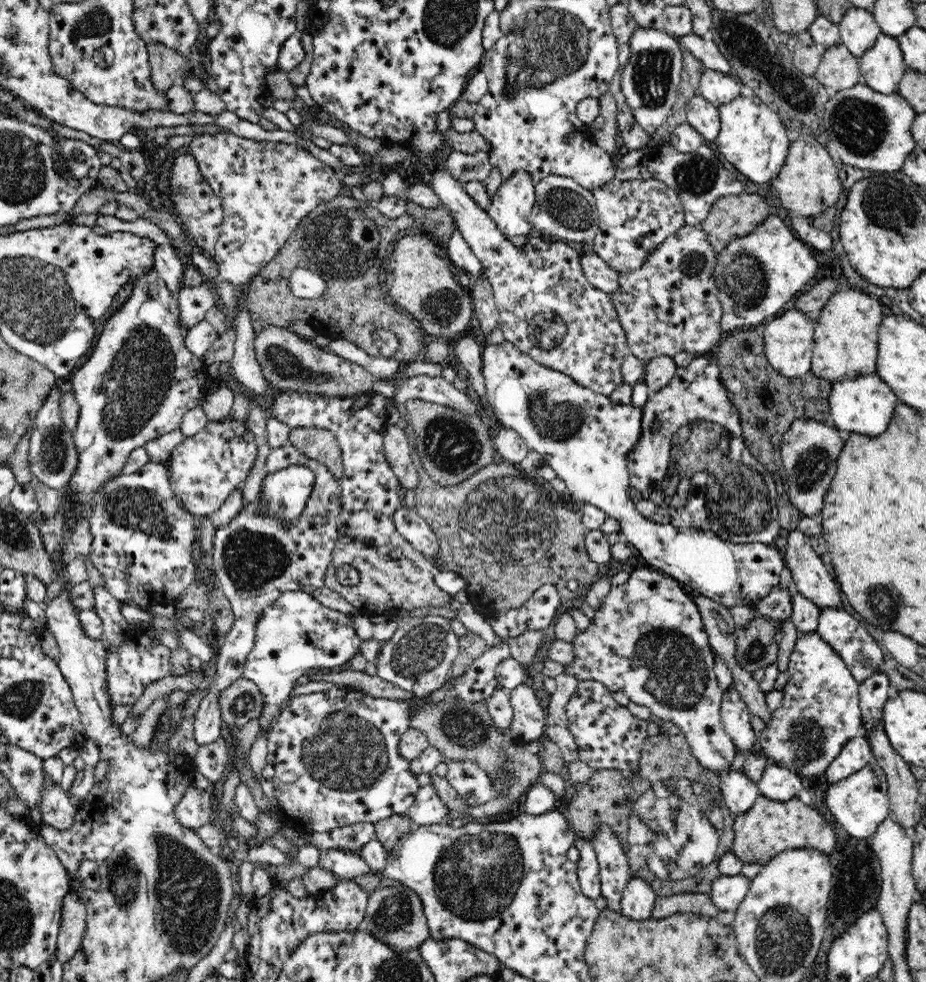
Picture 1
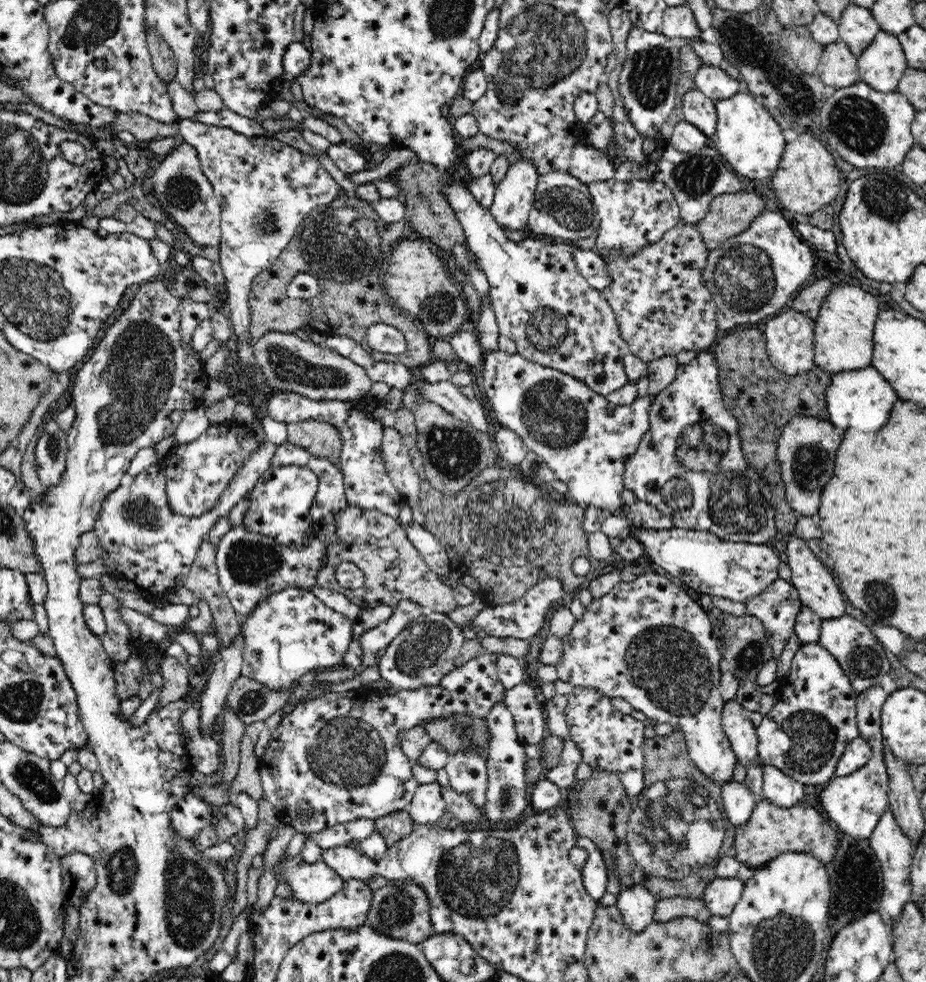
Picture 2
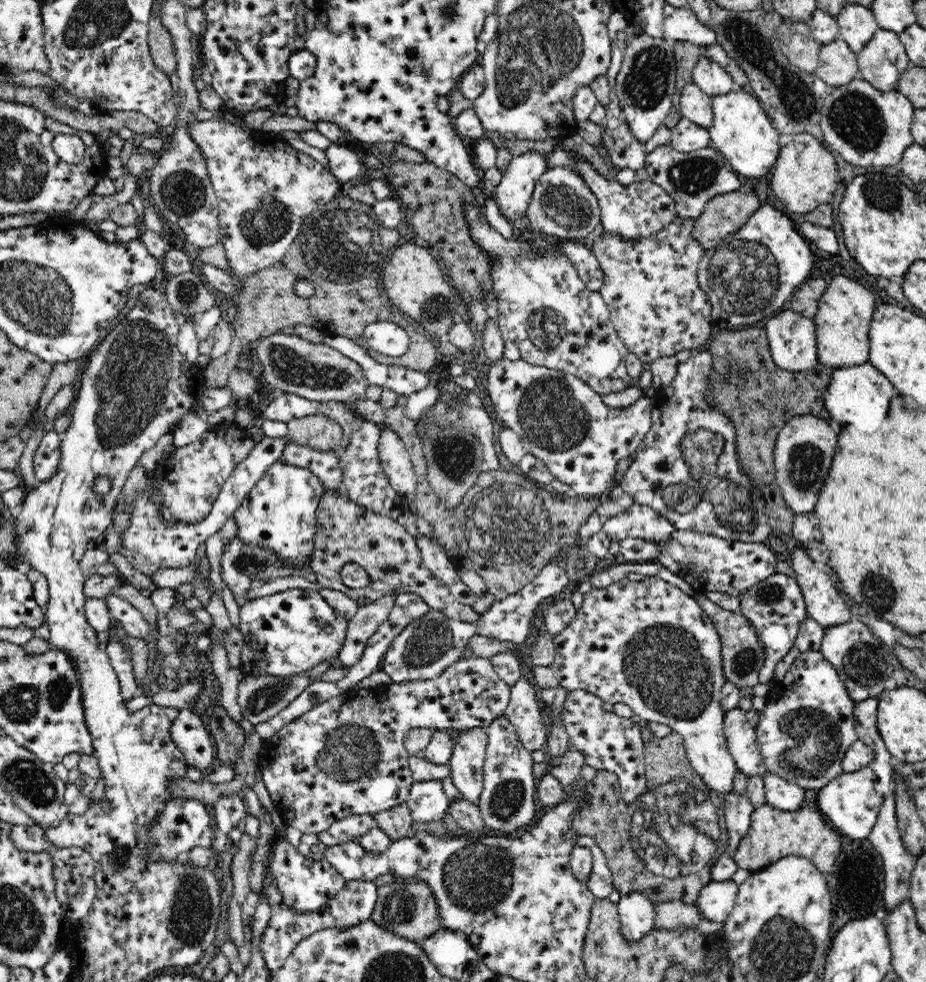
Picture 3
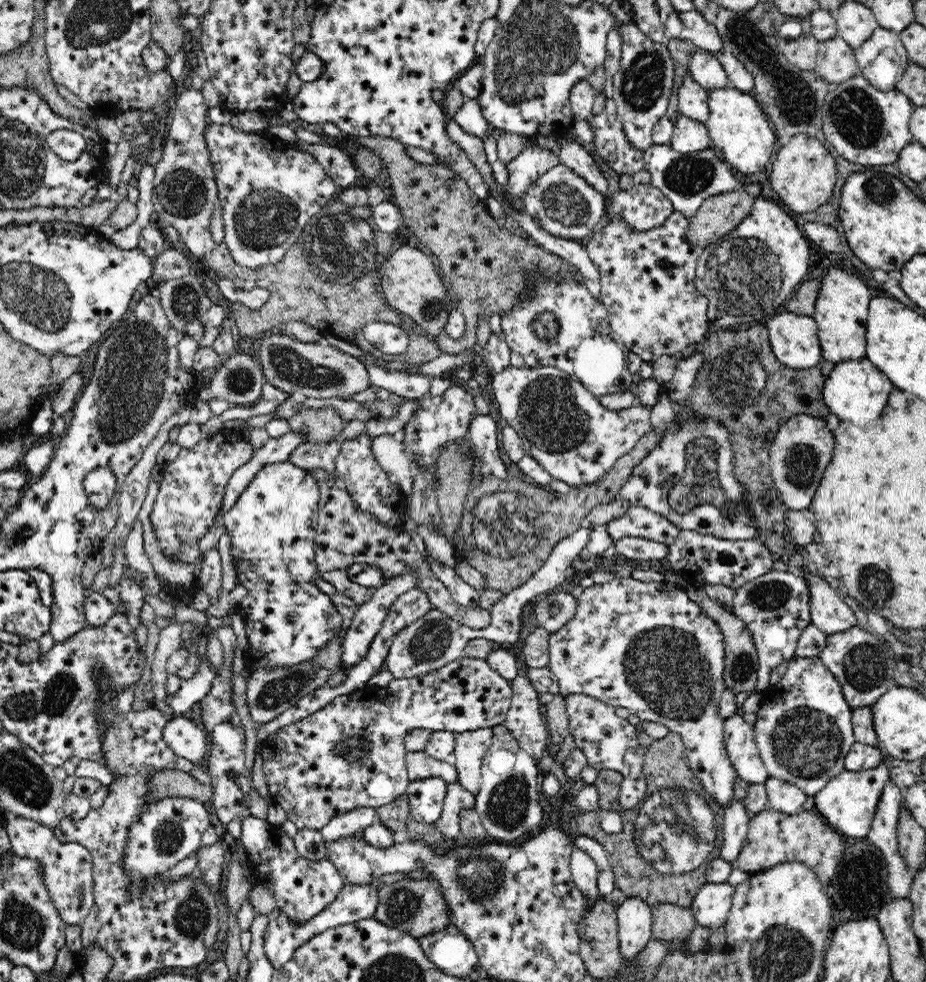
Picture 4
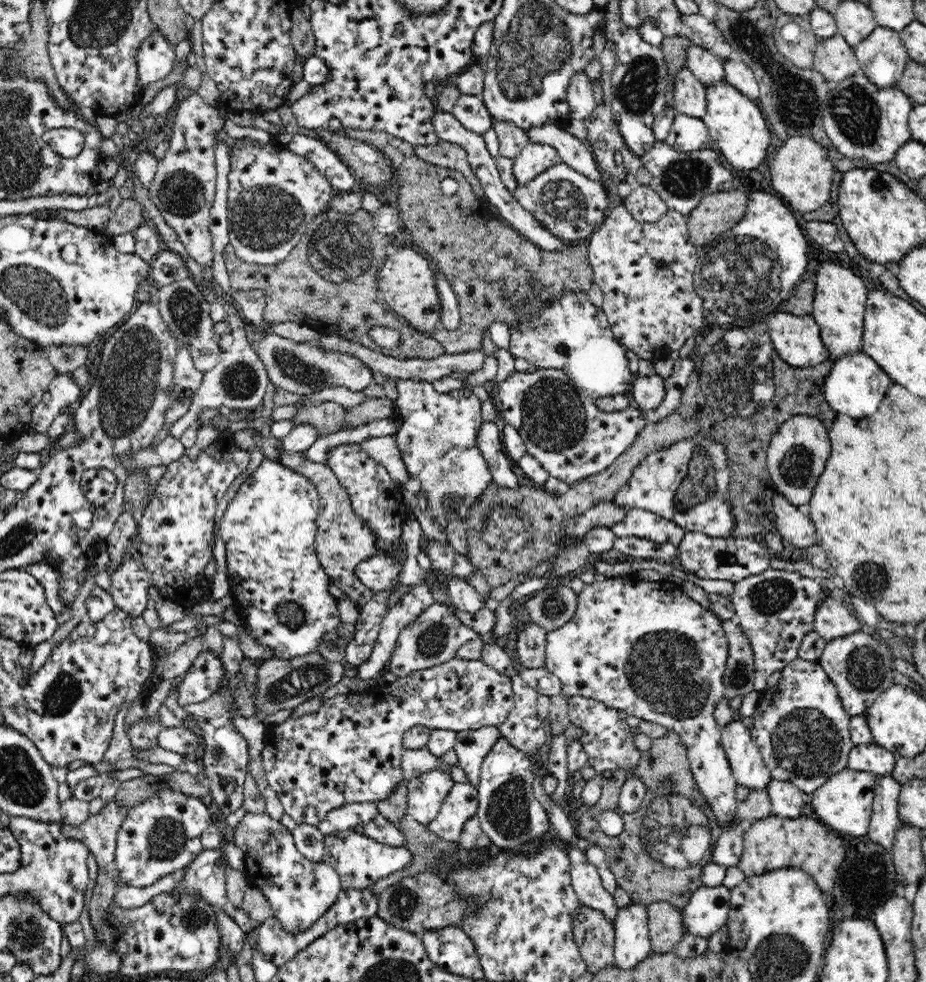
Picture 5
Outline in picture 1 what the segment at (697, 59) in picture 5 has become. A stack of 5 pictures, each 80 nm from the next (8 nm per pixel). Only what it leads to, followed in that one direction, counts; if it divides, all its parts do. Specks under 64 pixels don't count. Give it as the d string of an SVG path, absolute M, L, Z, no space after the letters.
M706 69L701 74L698 95L717 108L740 98L741 84L735 76L719 70Z

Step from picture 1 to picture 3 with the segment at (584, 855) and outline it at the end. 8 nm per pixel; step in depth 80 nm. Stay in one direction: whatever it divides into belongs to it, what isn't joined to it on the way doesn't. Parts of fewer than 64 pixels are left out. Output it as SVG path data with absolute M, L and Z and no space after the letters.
M577 836L577 846L590 849L592 855L592 868L588 874L587 887L592 891L596 899L606 899L608 894L615 890L606 855L600 846L590 837Z

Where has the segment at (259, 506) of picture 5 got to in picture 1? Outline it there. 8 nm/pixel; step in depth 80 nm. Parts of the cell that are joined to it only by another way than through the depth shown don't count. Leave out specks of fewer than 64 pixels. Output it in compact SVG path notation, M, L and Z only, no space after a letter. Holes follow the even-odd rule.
M292 465L266 475L261 484L261 500L269 512L283 520L298 520L314 486L314 473L308 467ZM286 592L282 594L280 598L278 598L277 602L274 602L273 606L270 606L268 610L264 610L259 616L260 620L258 620L258 626L256 626L256 644L254 648L247 654L247 659L244 664L243 676L248 680L254 682L254 684L258 685L258 688L261 691L261 696L263 697L263 710L261 711L260 716L258 716L257 721L260 728L258 728L258 737L267 738L269 732L271 731L271 722L280 714L281 707L283 703L290 697L292 689L295 687L294 682L296 682L297 678L300 678L302 674L306 674L306 670L329 670L330 668L339 667L347 667L349 660L358 652L360 652L361 639L358 637L356 630L353 626L354 617L337 612L336 610L331 610L326 606L320 604L318 600L315 600L310 593L306 592Z

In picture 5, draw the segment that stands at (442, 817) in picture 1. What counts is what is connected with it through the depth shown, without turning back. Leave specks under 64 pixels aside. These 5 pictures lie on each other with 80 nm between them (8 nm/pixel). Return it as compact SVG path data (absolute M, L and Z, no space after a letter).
M432 771L407 781L407 813L427 825L437 817L455 782L444 771Z

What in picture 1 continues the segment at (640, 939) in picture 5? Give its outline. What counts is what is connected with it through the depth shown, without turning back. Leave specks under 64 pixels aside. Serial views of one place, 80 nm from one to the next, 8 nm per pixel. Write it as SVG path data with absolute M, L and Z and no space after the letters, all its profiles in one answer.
M639 876L631 877L627 882L621 898L621 913L634 920L651 918L652 908L656 902L655 890Z

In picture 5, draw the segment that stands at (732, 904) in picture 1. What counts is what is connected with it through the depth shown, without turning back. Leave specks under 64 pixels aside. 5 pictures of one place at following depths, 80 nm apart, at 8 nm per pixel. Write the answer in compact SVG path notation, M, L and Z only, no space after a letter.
M725 885L697 888L682 910L687 932L704 938L717 934L727 924L731 889Z

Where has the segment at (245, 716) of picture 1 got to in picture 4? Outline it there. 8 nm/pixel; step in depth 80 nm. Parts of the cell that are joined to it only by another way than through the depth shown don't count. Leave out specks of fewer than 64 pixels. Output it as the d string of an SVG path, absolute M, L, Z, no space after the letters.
M312 661L302 663L288 668L279 669L256 669L252 670L250 677L246 680L246 705L248 705L248 711L252 720L257 724L264 724L270 722L273 718L276 718L278 714L282 714L284 710L288 710L290 706L294 706L300 698L310 694L312 690L325 686L327 684L328 676L330 672L334 670L327 670L324 668L317 668Z

